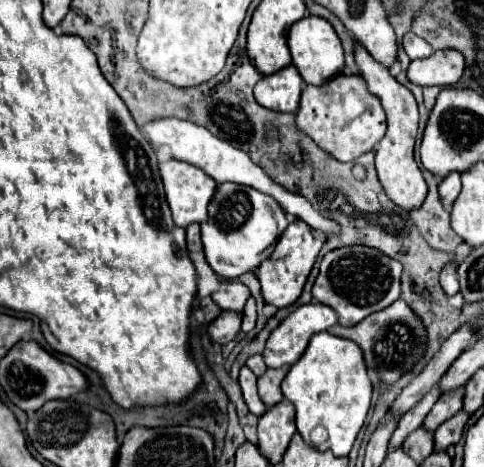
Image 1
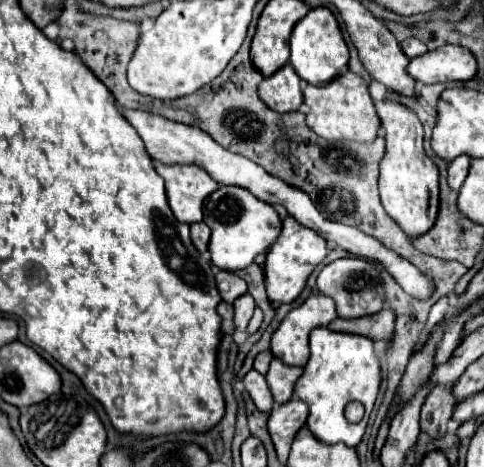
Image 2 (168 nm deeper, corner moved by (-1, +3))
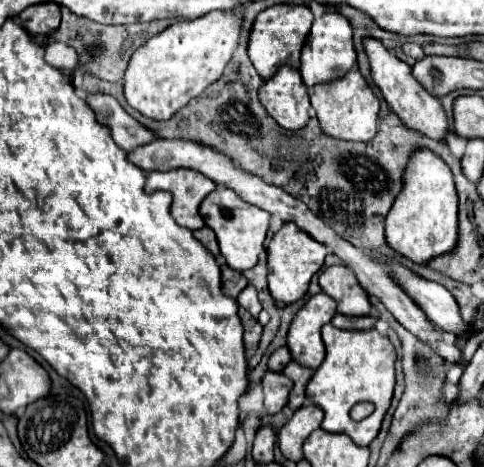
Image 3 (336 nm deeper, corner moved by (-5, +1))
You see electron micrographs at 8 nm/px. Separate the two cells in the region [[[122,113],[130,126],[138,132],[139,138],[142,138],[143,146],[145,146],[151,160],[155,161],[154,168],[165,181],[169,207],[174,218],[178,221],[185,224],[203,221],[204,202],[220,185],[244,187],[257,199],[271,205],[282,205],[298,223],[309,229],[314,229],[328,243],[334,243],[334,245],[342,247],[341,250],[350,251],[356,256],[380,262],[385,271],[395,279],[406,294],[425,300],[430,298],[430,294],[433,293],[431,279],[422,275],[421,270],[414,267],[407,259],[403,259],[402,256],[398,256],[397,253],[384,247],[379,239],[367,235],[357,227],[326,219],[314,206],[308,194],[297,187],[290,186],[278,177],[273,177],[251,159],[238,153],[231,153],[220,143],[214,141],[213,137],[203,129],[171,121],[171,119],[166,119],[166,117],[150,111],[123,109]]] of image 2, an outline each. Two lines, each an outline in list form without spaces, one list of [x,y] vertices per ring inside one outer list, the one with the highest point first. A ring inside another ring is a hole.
[[[123,109],[122,113],[127,122],[130,123],[130,126],[134,127],[134,130],[138,132],[139,138],[142,138],[143,146],[145,146],[151,160],[166,165],[195,163],[198,166],[202,166],[203,170],[206,170],[220,185],[244,187],[244,189],[255,195],[257,199],[266,201],[266,203],[271,205],[282,205],[298,223],[305,225],[309,229],[314,229],[328,243],[334,243],[334,245],[342,247],[341,250],[350,251],[356,256],[380,262],[385,271],[395,279],[406,294],[425,300],[430,298],[430,294],[433,293],[431,279],[422,275],[421,270],[414,267],[407,259],[403,259],[402,256],[398,256],[397,253],[393,253],[389,248],[384,247],[379,242],[379,239],[367,235],[367,233],[360,231],[357,227],[326,219],[325,216],[320,214],[318,208],[314,206],[308,194],[297,189],[297,187],[290,186],[290,184],[278,179],[278,177],[273,177],[251,159],[247,159],[238,153],[231,153],[231,151],[222,147],[220,143],[214,141],[213,137],[203,129],[186,123],[171,121],[171,119],[166,119],[166,117],[150,111]]]
[[[155,162],[154,168],[165,181],[174,218],[185,224],[203,221],[204,202],[220,184],[195,163],[166,165]]]

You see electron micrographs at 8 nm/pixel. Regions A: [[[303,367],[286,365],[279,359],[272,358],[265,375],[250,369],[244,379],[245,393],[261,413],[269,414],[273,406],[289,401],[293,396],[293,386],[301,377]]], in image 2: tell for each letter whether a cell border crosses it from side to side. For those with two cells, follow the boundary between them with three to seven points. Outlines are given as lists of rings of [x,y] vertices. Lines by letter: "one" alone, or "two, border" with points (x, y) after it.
A: two, border (265, 375), (265, 383), (276, 404)

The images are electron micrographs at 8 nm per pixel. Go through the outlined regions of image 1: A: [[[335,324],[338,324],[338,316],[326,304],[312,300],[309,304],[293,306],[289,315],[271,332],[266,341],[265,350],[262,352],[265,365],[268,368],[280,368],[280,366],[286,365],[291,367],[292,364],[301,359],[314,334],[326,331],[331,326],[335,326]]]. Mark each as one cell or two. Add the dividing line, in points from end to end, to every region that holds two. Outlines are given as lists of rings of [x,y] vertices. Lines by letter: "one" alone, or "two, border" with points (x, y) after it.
A: one

